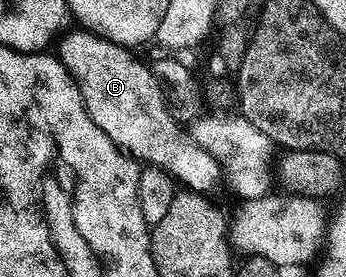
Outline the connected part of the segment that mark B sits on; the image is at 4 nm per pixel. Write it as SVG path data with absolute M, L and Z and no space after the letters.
M86 28L74 29L60 40L57 57L73 76L93 124L132 159L140 158L148 167L167 171L176 183L184 182L188 191L210 192L221 182L219 163L175 123L172 107L152 67L134 58L128 47L118 46Z

